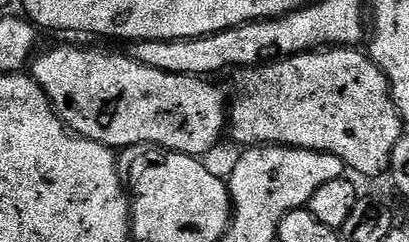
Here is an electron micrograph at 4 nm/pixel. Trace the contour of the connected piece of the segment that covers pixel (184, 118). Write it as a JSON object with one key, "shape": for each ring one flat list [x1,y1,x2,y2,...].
{"shape":[[61,44,43,52,32,61,33,80,47,94,54,112,66,128,78,136,106,144,114,150,156,146,170,152,205,158,220,142,221,135,226,135,227,96,208,79,167,74,135,62,128,54,120,56,117,52,96,52,93,48,76,48,73,44]]}

